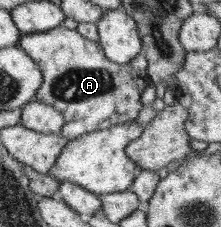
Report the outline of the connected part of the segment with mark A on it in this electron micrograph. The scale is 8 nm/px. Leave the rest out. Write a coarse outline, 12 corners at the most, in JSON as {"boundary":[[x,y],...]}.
{"boundary":[[64,25],[17,45],[68,140],[135,120],[152,84]]}

